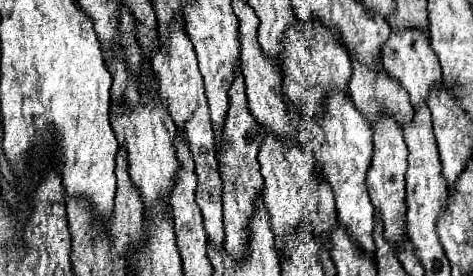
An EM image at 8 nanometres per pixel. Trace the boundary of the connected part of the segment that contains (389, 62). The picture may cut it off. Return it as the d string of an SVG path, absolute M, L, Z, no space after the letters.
M391 32L389 40L385 42L383 68L397 84L401 84L407 90L413 108L417 108L429 98L431 84L441 82L441 68L437 64L437 56L433 56L429 40L425 40L425 36L417 36L417 32Z

